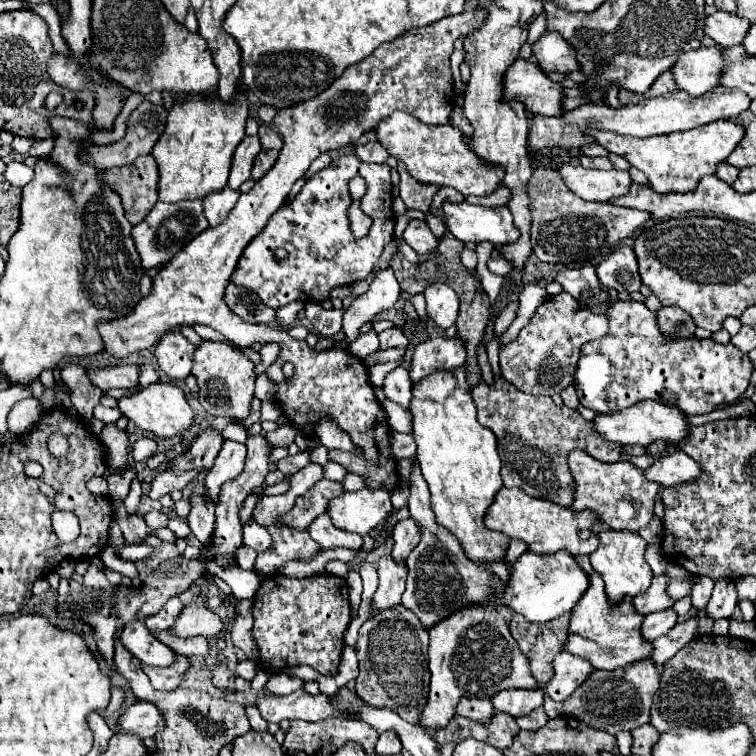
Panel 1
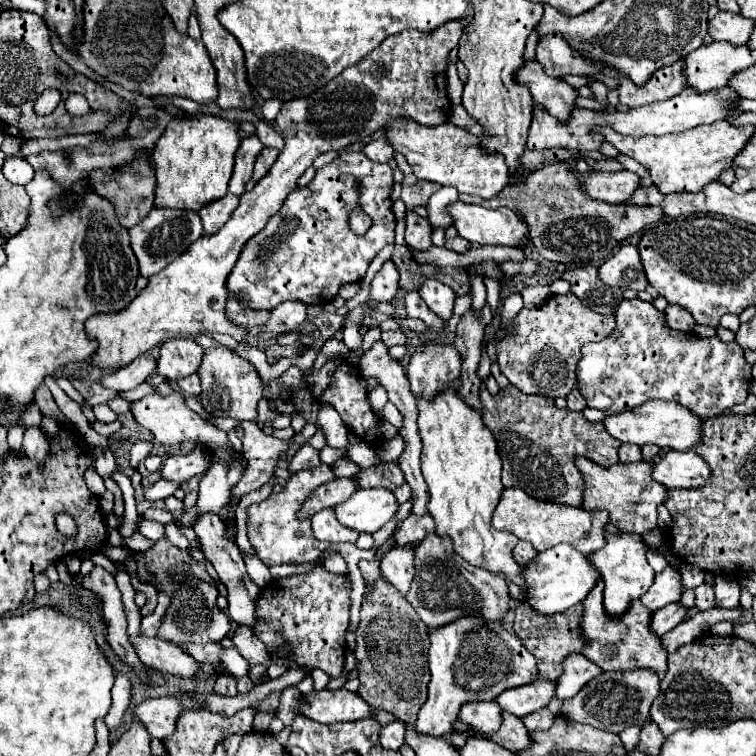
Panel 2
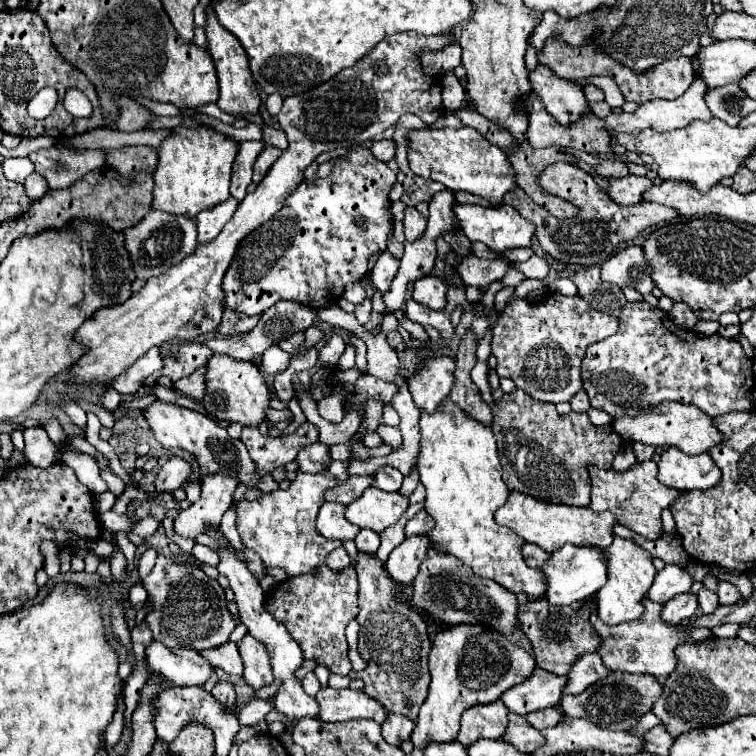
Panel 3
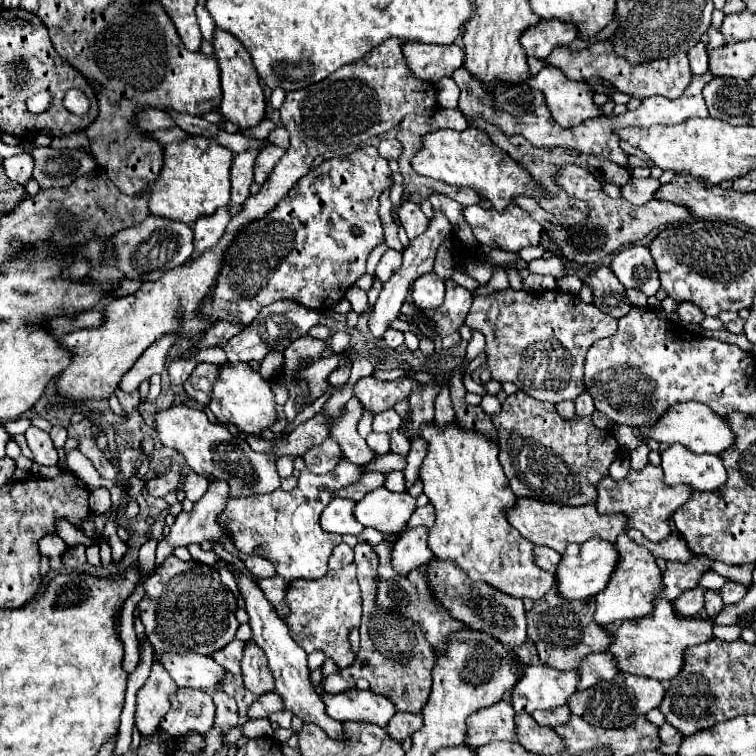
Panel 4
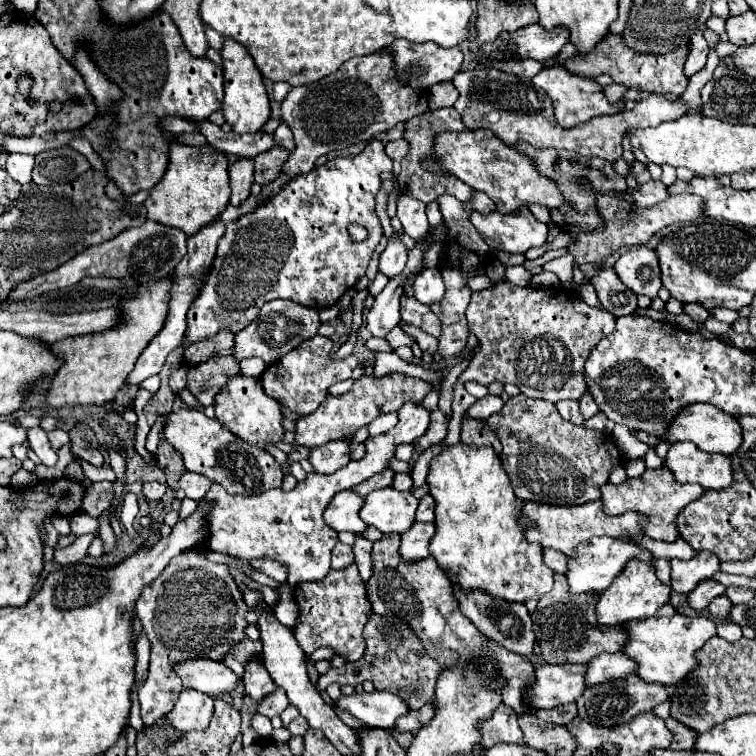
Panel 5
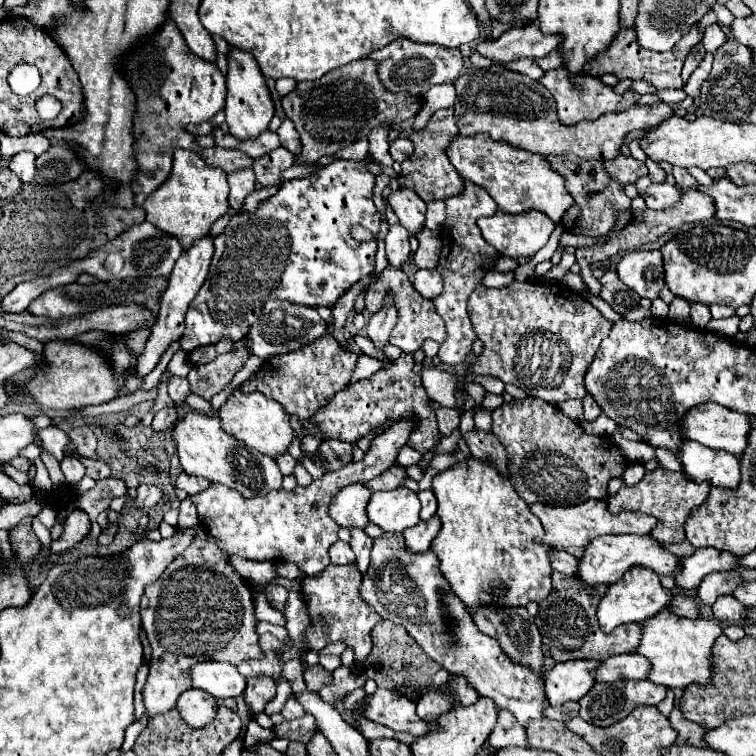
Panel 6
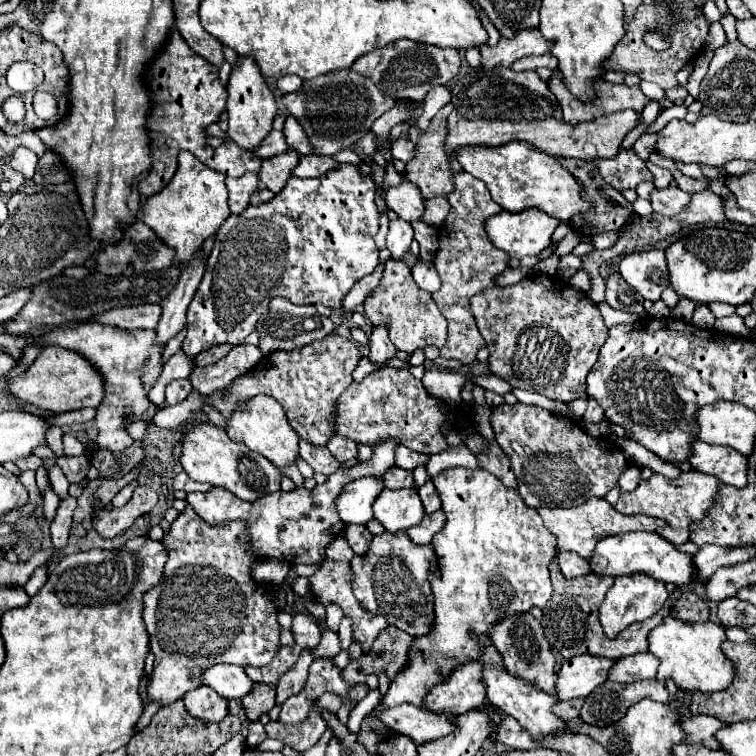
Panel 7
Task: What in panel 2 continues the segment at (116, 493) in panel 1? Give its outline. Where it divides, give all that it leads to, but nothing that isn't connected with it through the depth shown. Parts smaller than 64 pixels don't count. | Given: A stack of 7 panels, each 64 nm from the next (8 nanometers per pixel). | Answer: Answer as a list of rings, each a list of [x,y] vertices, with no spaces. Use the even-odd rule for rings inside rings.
[[[138,440],[135,442],[130,451],[130,465],[135,470],[138,468],[140,461],[145,460],[145,458],[151,453],[153,444],[151,442],[146,442],[145,440]]]

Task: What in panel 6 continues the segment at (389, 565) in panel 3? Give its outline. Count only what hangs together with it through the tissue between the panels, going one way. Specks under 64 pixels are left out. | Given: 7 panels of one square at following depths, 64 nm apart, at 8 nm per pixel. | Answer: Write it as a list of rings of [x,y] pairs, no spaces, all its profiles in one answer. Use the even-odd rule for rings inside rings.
[[[434,516],[426,522],[418,522],[416,526],[404,530],[404,544],[408,546],[408,552],[414,554],[426,552],[438,532],[440,532],[440,520],[438,516]]]

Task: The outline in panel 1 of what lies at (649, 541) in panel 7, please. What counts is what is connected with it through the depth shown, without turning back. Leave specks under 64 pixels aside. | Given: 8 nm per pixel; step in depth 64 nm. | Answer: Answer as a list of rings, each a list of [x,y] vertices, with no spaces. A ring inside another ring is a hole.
[[[524,552],[510,568],[510,578],[500,590],[504,608],[524,616],[532,624],[546,624],[574,608],[584,590],[588,588],[588,576],[576,564],[574,556],[562,552],[540,556]]]

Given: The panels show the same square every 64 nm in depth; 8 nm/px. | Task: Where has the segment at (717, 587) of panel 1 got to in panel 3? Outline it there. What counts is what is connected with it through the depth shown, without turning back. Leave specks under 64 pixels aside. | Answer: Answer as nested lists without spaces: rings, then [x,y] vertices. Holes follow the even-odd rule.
[[[720,580],[718,582],[718,590],[716,590],[716,594],[718,594],[718,600],[720,600],[720,604],[736,604],[738,600],[740,600],[740,592],[738,592],[738,588],[734,586],[734,584],[730,584],[730,582],[724,582],[724,580]]]

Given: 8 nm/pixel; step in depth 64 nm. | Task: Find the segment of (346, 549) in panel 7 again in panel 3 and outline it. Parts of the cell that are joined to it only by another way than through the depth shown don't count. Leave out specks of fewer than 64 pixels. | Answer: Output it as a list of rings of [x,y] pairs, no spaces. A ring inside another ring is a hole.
[[[340,546],[340,548],[334,548],[334,550],[328,554],[328,558],[326,558],[326,566],[328,566],[330,570],[336,570],[336,572],[348,568],[348,564],[350,564],[350,556],[346,554],[346,550],[344,550],[342,546]]]

